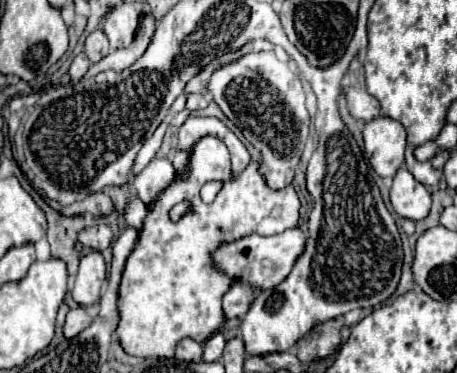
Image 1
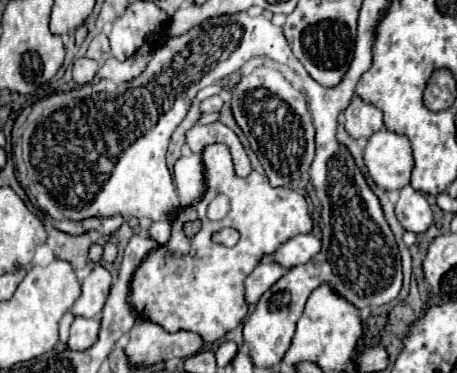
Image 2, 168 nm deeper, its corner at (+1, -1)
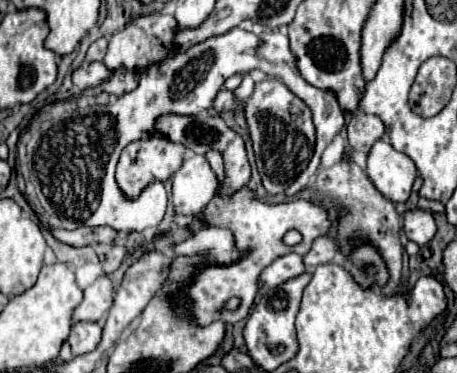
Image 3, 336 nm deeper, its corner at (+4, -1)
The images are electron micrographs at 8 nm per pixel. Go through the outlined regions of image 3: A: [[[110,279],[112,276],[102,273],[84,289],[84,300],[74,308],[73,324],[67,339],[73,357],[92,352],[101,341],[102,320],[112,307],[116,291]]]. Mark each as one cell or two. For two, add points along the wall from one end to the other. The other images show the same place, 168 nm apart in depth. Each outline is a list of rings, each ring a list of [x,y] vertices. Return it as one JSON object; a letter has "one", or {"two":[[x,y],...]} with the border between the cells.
{"A":{"two":[[73,321],[90,320],[101,322]]}}

